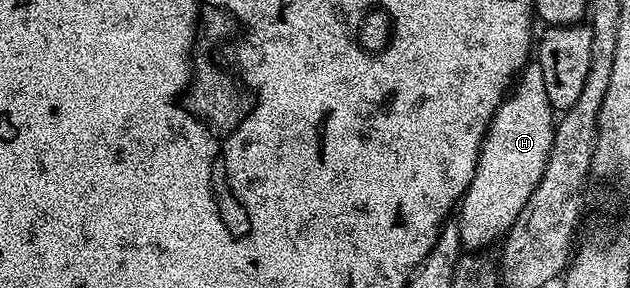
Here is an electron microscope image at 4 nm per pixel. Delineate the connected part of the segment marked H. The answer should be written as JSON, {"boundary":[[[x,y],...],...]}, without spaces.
{"boundary":[[[537,60],[528,61],[523,67],[514,86],[511,87],[497,112],[491,117],[487,134],[483,138],[483,147],[479,150],[477,168],[469,188],[463,193],[461,205],[457,210],[457,225],[463,241],[464,251],[483,250],[500,241],[510,230],[511,225],[521,216],[521,212],[529,204],[529,196],[541,184],[541,176],[547,167],[549,152],[555,139],[556,111],[551,109],[549,96],[545,92],[545,75],[541,72],[541,64]]]}

